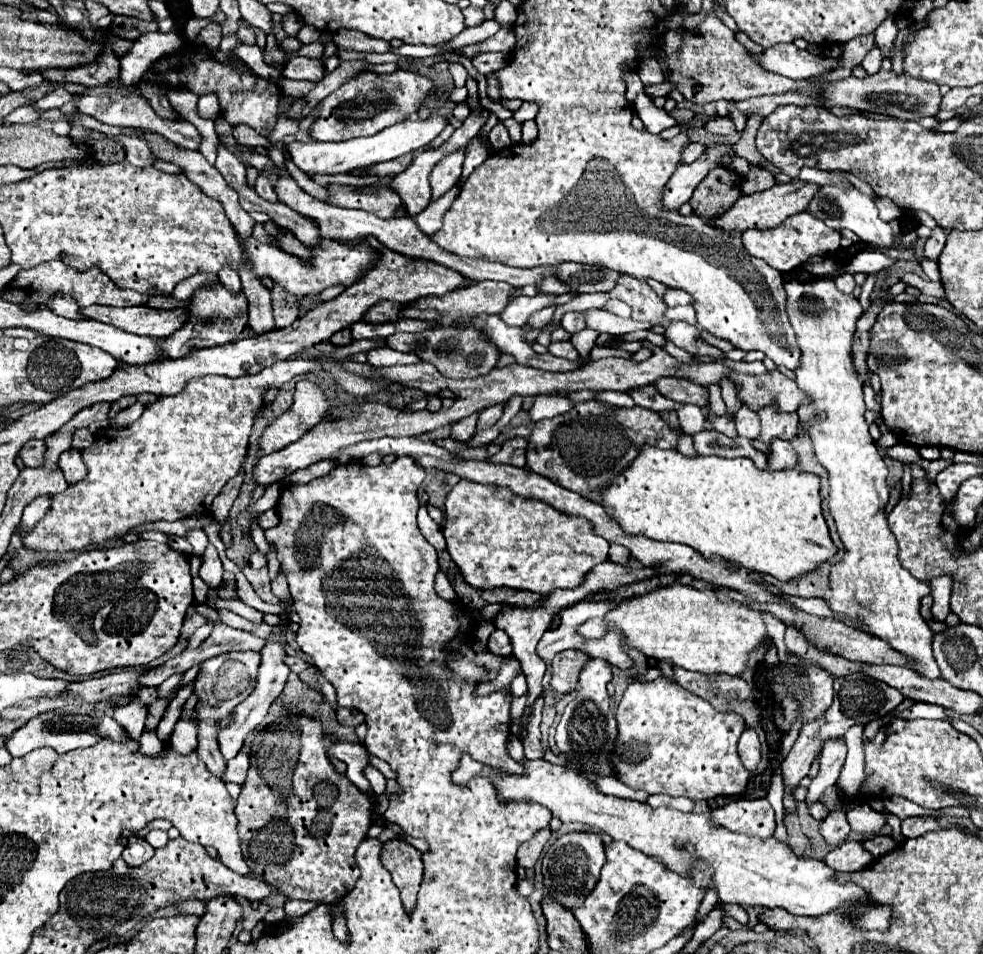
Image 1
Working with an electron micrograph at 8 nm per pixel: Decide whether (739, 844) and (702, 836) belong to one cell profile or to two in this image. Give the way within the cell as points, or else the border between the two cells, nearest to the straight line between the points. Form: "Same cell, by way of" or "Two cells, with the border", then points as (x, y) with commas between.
Same cell, by way of (716, 838)

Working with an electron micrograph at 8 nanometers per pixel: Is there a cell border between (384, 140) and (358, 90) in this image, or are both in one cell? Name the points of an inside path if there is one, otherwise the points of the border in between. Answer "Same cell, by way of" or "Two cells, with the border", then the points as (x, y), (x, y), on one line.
Two cells, with the border (313, 140), (318, 142), (339, 142), (362, 136), (376, 135), (379, 131), (391, 125), (402, 123), (412, 116), (416, 117)

